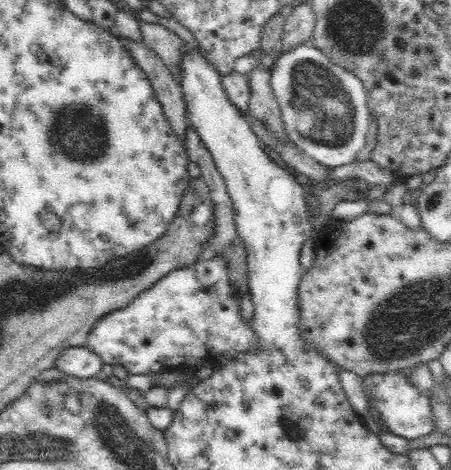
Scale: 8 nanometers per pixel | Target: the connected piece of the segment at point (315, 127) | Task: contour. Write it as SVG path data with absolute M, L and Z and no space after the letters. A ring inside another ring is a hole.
M311 42L281 55L272 65L271 83L286 137L325 167L354 163L356 154L366 144L371 115L360 80L332 64Z

